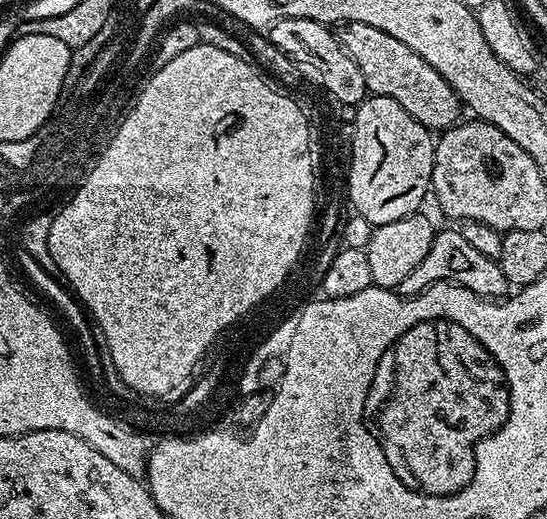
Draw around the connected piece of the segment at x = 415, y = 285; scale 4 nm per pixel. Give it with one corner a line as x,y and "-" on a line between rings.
458,228
440,229
436,233
433,244
429,248
429,256
425,256
425,260
421,260
421,264
417,264
417,268
413,268
413,272
409,272
405,280
401,280
397,290
400,295
410,296
420,294
428,286
438,282
451,282
455,286
463,286
477,296
492,300
502,299
509,290
507,277
498,261
485,256
483,252
477,252
477,248
473,248
473,244
469,244
469,240
461,236

